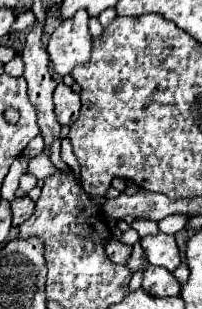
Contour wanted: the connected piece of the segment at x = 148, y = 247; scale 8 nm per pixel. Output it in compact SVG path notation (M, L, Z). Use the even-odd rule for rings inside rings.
M158 231L156 235L142 237L140 245L146 251L150 265L158 265L168 271L174 271L180 265L180 255L178 255L174 235L166 235L166 233Z

